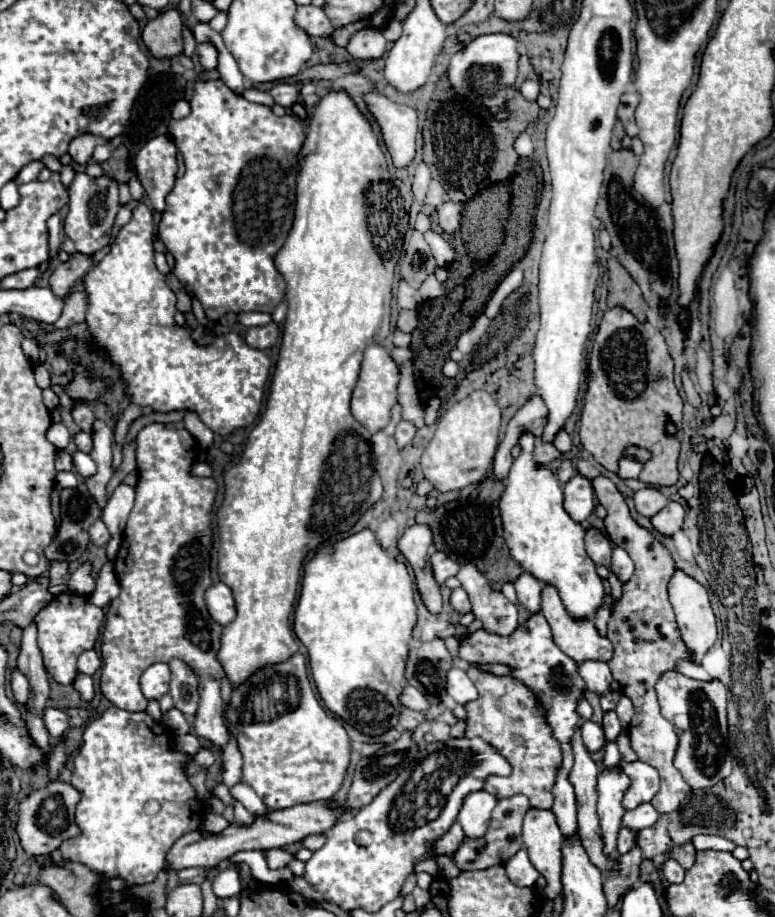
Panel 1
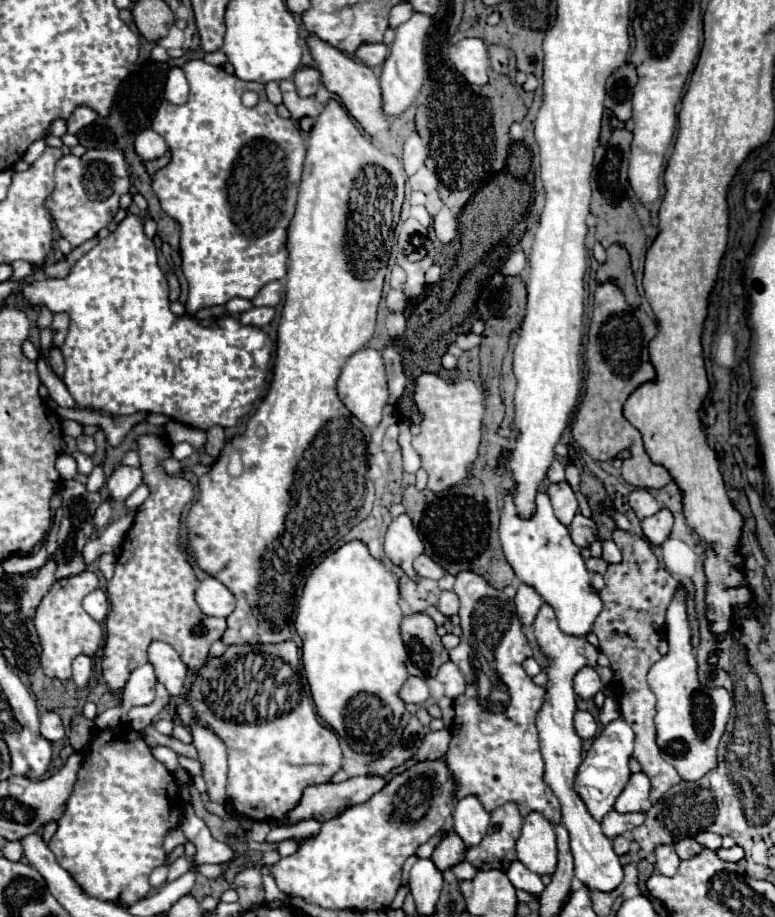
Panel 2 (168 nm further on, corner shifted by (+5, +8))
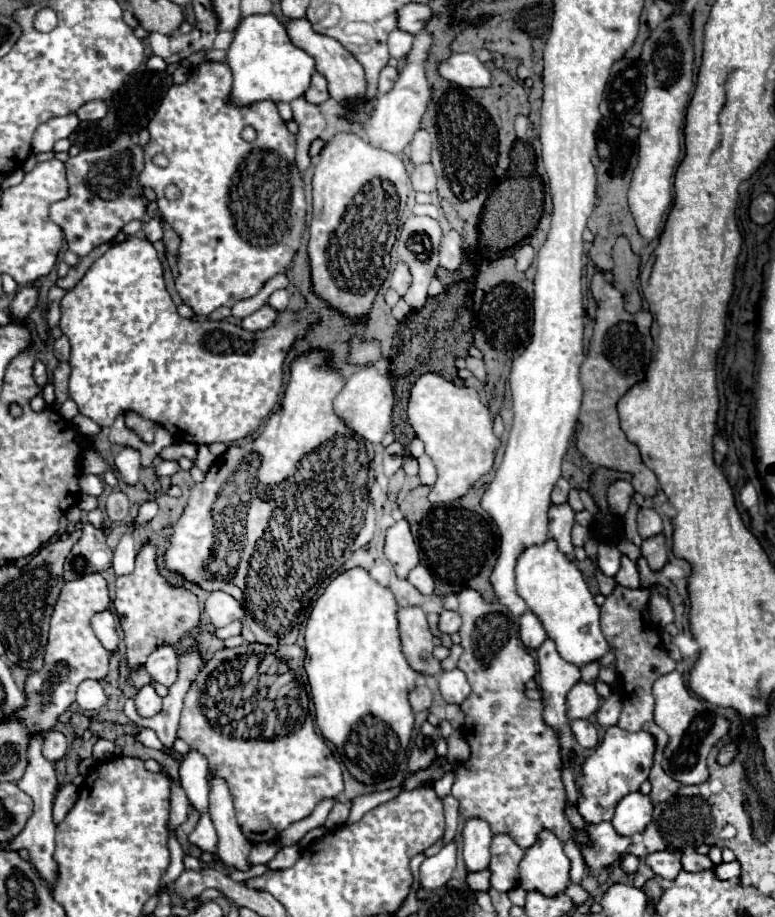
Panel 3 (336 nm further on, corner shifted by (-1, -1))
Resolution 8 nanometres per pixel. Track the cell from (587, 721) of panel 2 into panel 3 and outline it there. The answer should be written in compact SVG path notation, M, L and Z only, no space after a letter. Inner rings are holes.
M575 720L571 724L573 728L573 734L577 738L577 742L583 746L583 748L595 748L597 742L599 742L599 736L597 736L597 728L589 722L589 720Z

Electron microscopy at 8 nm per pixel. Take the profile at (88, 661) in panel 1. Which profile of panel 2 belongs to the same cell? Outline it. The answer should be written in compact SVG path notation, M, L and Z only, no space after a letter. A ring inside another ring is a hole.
M81 655L73 661L73 683L77 691L85 691L89 681L91 681L91 659Z

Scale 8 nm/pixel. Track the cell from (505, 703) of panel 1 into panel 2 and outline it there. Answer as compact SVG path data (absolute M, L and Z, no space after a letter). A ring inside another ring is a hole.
M461 571L457 575L455 593L459 595L459 601L461 601L459 617L461 617L463 635L461 635L461 643L449 651L449 657L465 675L467 691L453 701L453 707L455 707L455 719L451 725L453 739L449 743L445 761L449 767L451 779L457 785L455 785L456 800L449 802L449 805L455 807L459 799L467 795L475 795L489 813L505 803L515 803L519 807L521 817L527 817L527 813L537 811L547 821L557 825L561 823L559 801L557 797L553 797L553 793L549 793L549 787L543 783L545 763L541 761L539 737L535 729L535 715L537 715L537 709L541 707L545 689L535 685L521 665L527 657L533 655L533 649L527 637L523 635L523 625L519 623L519 617L515 613L515 603L509 597L505 603L503 591L493 589L481 575L473 571Z

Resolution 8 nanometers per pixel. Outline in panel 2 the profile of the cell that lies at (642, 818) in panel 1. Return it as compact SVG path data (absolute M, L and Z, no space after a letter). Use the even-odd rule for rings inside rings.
M609 811L603 817L603 821L601 821L601 829L603 829L605 837L615 839L619 835L625 835L625 833L633 831L643 821L645 821L645 813L627 813L627 815L621 815L617 811Z

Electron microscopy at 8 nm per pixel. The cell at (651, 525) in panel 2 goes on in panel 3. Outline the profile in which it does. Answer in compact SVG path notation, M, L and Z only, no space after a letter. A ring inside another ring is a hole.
M657 534L655 538L643 540L641 554L647 558L651 570L661 570L667 562L667 548L665 548L665 536Z

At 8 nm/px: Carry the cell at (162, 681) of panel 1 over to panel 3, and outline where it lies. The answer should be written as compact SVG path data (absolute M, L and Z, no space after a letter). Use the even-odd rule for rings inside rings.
M145 684L137 696L135 696L135 708L139 712L139 716L143 718L149 718L149 716L155 716L159 710L161 710L161 698L157 696L153 684Z

